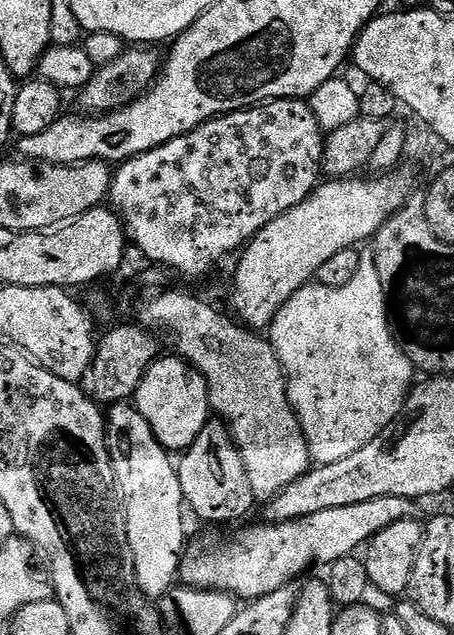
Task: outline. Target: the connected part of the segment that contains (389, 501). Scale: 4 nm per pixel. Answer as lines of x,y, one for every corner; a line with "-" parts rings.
385,496
356,506
320,510
320,514
283,524
261,522
255,528
244,528
228,540
218,540
215,544
201,544
191,539
182,554
178,576
187,588
228,592
242,602
258,600
264,594
272,594
272,590
293,583
300,572
313,564
329,566
340,558
355,555
373,536
380,534
380,530
392,526
392,522
415,519
419,515
418,508
419,505
408,498

